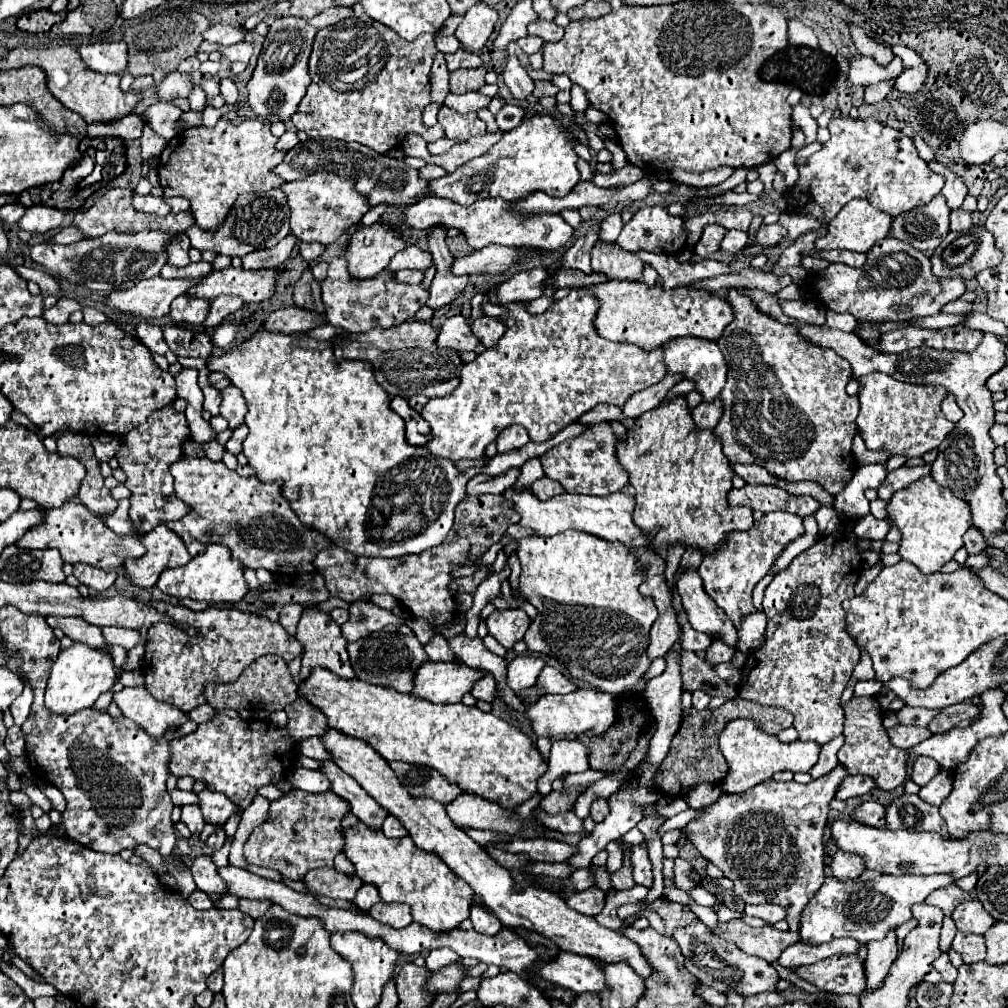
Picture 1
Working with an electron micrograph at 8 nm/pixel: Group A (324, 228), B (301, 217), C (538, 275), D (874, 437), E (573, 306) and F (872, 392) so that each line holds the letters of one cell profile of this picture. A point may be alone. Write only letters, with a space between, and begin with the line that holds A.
A B
C
D F
E

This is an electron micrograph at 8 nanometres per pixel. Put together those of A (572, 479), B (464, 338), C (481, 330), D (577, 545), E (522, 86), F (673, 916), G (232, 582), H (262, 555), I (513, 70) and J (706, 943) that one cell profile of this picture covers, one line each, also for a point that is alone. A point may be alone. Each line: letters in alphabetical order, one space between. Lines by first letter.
A
B
C
D
E I
F
G
H
J

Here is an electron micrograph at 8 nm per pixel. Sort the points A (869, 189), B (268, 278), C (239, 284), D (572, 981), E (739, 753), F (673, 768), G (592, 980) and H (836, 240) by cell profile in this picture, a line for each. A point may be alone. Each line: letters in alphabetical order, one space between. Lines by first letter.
A
B C
D G
E
F
H

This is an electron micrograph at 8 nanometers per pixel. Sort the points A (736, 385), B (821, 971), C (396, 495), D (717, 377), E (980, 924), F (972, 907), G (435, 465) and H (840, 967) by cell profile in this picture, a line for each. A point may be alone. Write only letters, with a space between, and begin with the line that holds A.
A
B H
C G
D
E F

